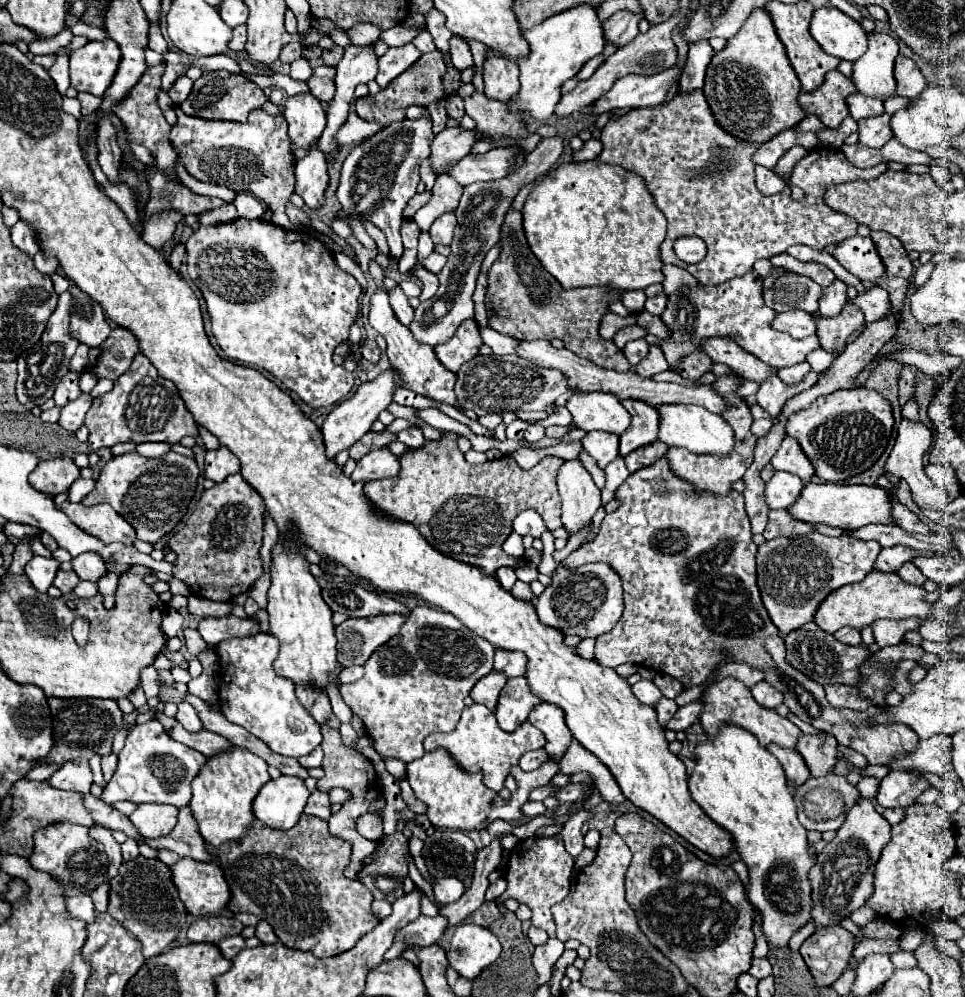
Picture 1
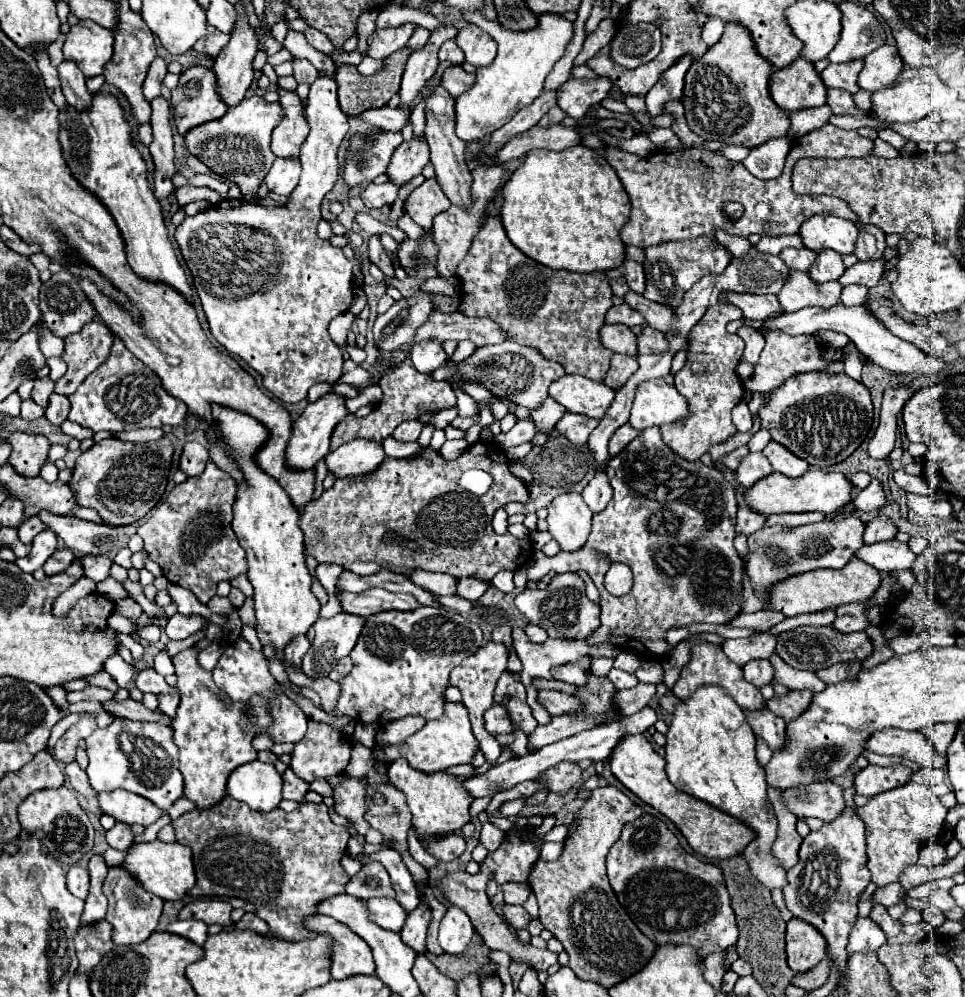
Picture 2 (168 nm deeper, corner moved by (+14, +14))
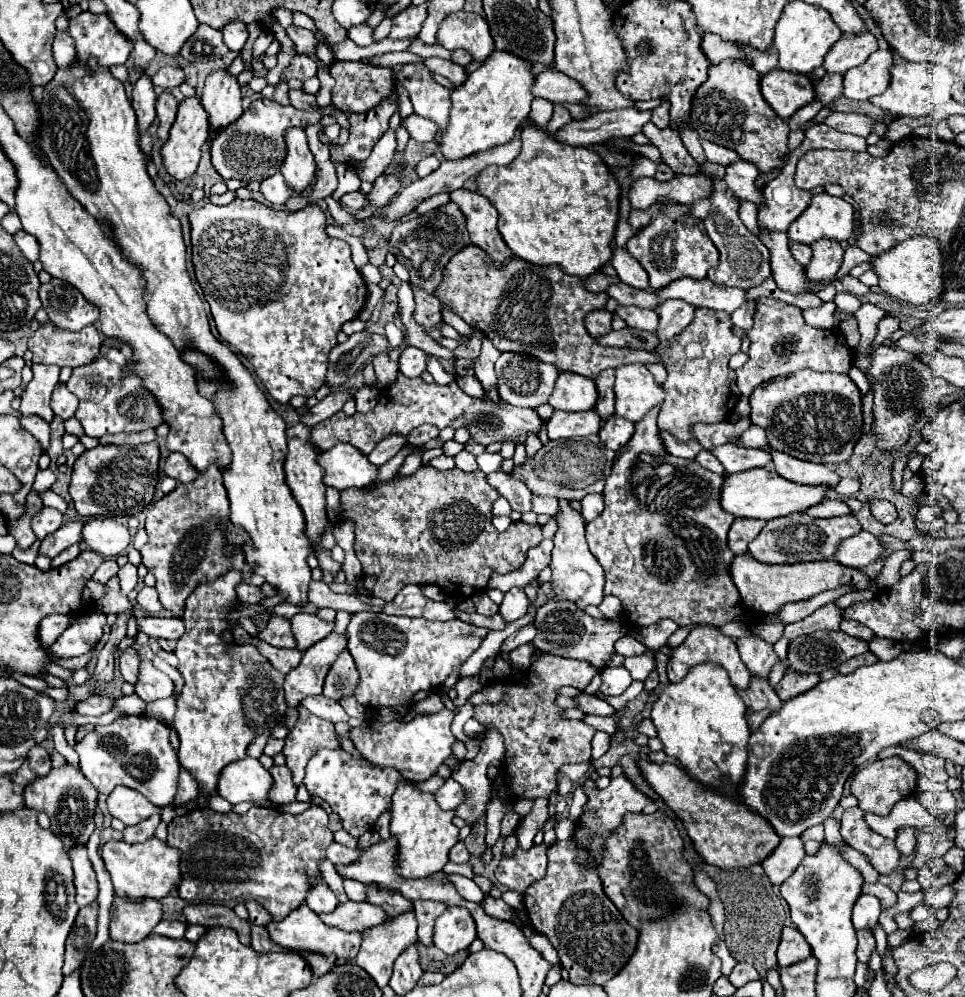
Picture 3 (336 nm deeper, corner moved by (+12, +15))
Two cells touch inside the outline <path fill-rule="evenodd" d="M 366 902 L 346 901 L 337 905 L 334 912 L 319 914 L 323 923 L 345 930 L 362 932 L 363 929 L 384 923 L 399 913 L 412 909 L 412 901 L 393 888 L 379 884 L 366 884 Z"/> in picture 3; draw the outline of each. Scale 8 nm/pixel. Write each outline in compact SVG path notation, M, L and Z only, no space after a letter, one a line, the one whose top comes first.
M366 884L365 894L367 902L386 909L388 919L407 912L407 909L412 909L412 901L406 900L398 890L393 888L380 887L379 884Z
M346 901L337 905L334 912L319 914L319 916L323 923L345 932L362 932L365 928L388 921L386 909L367 901Z

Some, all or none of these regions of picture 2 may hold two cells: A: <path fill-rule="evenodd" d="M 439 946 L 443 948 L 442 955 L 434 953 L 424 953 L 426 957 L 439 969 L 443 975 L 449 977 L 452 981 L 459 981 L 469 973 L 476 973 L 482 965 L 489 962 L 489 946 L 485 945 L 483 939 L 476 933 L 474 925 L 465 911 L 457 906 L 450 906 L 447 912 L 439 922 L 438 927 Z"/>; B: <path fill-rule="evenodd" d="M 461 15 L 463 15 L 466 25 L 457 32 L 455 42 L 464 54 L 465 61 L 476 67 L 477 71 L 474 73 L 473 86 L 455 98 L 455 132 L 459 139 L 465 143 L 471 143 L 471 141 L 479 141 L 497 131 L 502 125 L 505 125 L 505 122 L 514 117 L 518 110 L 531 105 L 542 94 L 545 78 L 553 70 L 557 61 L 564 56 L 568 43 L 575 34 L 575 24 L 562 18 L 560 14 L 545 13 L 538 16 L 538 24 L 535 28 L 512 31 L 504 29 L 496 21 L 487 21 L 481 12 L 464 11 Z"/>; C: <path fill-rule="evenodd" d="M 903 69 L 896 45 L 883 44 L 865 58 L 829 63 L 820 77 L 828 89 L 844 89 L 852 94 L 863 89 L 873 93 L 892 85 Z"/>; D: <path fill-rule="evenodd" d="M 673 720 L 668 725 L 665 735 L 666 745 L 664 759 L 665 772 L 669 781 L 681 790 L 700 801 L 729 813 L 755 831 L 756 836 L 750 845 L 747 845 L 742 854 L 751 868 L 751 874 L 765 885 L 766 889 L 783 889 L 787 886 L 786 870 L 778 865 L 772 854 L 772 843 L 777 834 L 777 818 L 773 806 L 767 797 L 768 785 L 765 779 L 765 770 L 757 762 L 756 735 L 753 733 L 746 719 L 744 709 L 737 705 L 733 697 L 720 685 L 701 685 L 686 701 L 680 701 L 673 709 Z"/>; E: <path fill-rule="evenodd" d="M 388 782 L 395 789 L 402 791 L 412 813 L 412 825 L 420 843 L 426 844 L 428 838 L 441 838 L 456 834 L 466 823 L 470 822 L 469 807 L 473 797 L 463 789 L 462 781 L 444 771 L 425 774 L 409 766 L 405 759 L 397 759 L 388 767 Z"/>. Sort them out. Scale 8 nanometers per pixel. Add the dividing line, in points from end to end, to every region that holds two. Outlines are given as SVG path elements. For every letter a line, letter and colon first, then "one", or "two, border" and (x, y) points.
A: two, border (476, 933), (462, 952), (457, 954), (443, 952)
B: two, border (466, 24), (473, 23), (479, 26), (497, 45), (492, 61), (477, 68)
C: two, border (864, 58), (863, 65), (856, 78), (856, 84), (859, 89)
D: one
E: one

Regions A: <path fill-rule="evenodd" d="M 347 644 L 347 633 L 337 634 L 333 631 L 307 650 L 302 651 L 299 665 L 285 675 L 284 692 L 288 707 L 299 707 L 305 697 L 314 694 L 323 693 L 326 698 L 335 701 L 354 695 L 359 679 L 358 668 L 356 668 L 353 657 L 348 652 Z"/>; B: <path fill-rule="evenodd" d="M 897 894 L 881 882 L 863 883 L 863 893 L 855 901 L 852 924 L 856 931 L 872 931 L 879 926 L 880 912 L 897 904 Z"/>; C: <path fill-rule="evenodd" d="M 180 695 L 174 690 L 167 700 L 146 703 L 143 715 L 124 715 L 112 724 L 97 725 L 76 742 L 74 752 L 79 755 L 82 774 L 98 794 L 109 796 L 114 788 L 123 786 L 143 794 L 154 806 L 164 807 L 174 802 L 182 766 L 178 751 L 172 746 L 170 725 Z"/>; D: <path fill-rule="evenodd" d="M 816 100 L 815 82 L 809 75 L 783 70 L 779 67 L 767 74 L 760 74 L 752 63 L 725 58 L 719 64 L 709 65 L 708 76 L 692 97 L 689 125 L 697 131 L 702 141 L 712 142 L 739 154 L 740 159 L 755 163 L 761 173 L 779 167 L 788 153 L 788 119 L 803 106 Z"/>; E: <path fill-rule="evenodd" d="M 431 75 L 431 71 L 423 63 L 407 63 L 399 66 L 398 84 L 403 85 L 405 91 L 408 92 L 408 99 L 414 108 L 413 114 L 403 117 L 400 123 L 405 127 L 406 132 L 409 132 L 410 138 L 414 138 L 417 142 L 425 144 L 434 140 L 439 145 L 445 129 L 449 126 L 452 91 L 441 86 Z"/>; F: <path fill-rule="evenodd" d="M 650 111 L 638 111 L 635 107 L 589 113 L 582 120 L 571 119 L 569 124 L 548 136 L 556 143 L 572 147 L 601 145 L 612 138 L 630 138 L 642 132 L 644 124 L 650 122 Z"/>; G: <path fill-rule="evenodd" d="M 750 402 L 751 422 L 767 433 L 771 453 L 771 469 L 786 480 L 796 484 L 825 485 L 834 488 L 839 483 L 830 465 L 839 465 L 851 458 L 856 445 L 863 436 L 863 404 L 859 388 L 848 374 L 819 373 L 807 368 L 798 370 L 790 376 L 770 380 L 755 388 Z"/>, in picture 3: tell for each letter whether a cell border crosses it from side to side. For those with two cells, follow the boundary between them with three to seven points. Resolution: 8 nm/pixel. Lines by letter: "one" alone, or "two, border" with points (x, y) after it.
A: two, border (347, 650), (345, 649), (330, 665), (324, 677), (322, 692)
B: two, border (863, 893), (873, 894), (879, 900), (882, 908)
C: two, border (143, 715), (154, 717), (169, 725)
D: two, border (762, 75), (760, 77), (762, 97), (778, 115), (787, 121)
E: two, border (414, 113), (426, 117), (434, 123), (437, 128), (433, 136), (434, 139)
F: one
G: two, border (769, 449), (772, 448), (793, 455), (798, 459), (828, 466)

